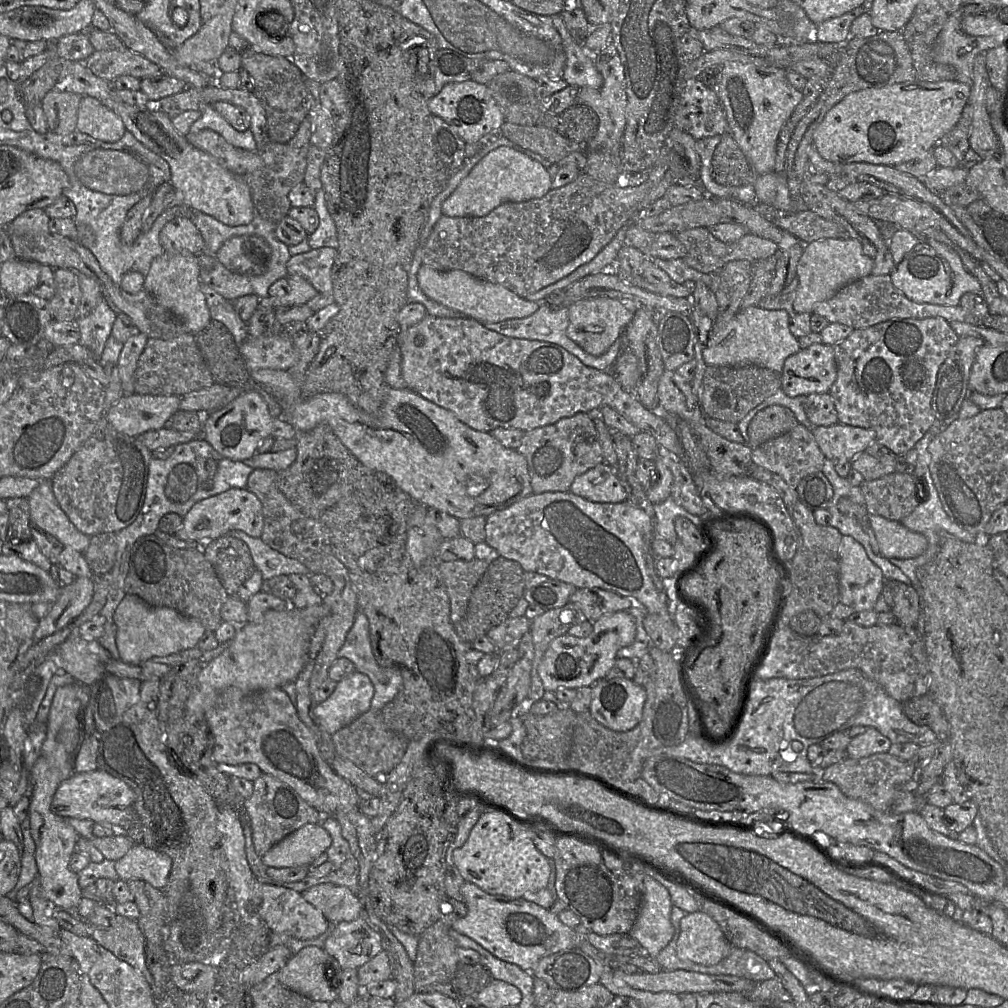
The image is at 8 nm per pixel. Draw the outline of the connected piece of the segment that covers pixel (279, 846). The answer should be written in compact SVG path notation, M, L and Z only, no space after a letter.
M305 824L272 846L262 857L267 868L311 864L331 845L331 837L321 824Z

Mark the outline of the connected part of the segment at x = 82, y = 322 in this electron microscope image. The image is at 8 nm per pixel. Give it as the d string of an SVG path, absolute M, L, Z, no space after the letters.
M102 299L91 313L76 321L80 333L79 343L88 348L98 361L111 336L116 318L117 314Z

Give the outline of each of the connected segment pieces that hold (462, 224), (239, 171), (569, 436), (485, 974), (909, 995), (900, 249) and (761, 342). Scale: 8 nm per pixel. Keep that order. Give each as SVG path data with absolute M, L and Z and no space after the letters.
M654 165L647 171L647 180L637 186L621 187L616 184L607 184L596 180L581 171L577 178L571 183L557 189L551 189L545 196L524 202L506 202L499 205L488 215L484 217L449 217L441 215L433 227L433 230L427 239L423 252L423 264L439 271L462 270L472 276L486 280L492 283L498 283L514 292L518 296L525 298L527 295L535 293L557 281L565 278L578 267L591 261L616 235L617 231L632 221L633 216L637 215L639 210L645 210L656 200L664 197L666 190L675 184L675 179L671 171L667 170L667 165Z
M308 115L289 142L269 141L262 149L255 151L234 147L212 130L189 132L185 138L197 149L213 156L221 166L242 177L249 186L255 211L264 219L279 223L288 216L292 207L289 200L290 191L297 185L304 183L312 132L313 123Z
M583 412L525 432L516 450L526 458L533 494L568 492L577 476L604 462L594 421Z
M458 963L450 985L458 996L475 996L490 980L489 971L481 963Z
M864 978L856 981L860 989L870 994L897 1001L913 999L920 988L920 985L902 979Z
M899 228L888 241L888 249L894 263L890 273L892 283L913 302L960 306L960 299L965 293L982 293L979 281L965 269L952 245L919 238L908 230Z
M759 306L741 309L728 322L715 321L703 350L704 361L707 366L757 365L782 373L785 360L801 349L789 326L790 317L785 310L767 310Z

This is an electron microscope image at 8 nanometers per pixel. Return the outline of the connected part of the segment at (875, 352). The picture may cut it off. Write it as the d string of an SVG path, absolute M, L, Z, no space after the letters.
M940 317L894 318L868 328L854 329L846 339L834 345L837 378L829 394L837 411L838 423L875 431L875 441L895 455L914 448L936 421L931 401L937 374L959 338L949 323Z

